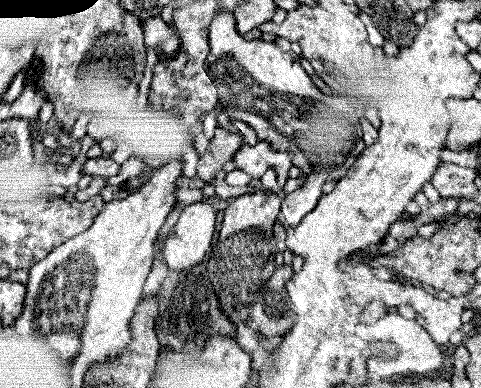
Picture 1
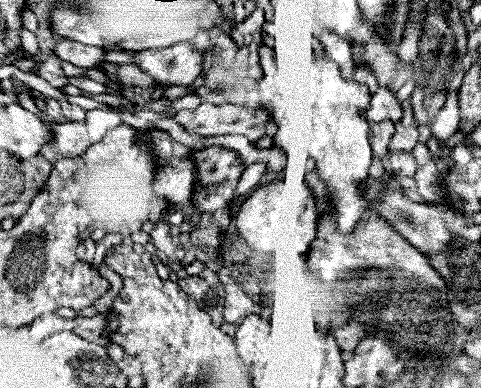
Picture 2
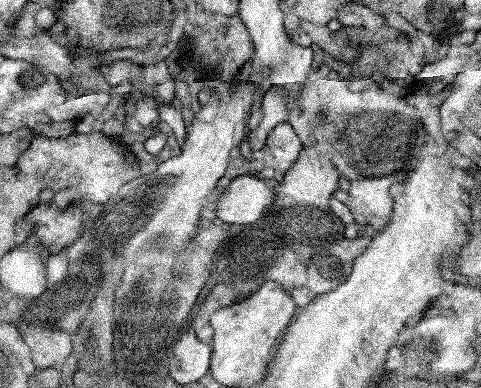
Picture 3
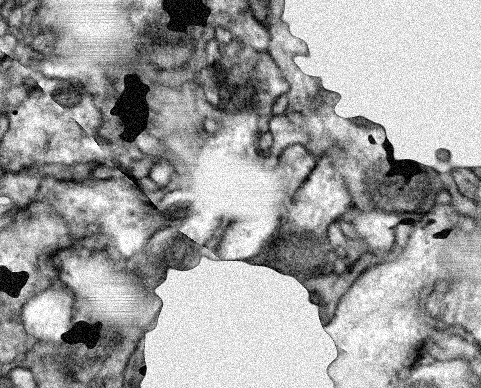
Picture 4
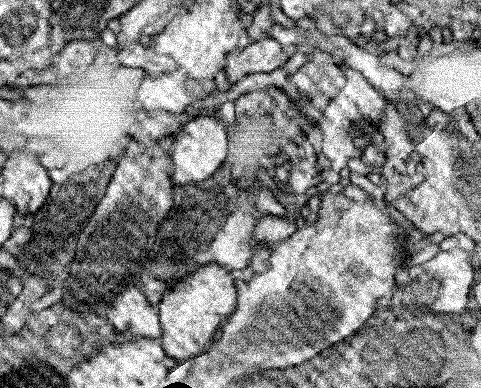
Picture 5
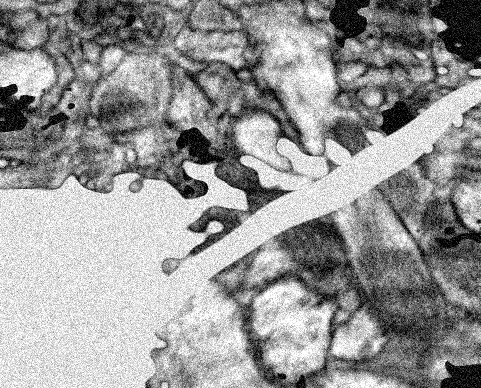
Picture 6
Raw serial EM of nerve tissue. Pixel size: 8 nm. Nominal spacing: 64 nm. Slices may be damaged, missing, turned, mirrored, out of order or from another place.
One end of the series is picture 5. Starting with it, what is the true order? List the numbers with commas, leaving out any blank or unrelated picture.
5, 2, 6, 4, 3, 1

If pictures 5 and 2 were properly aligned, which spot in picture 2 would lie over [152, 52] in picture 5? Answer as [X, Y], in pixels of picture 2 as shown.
[363, 102]

